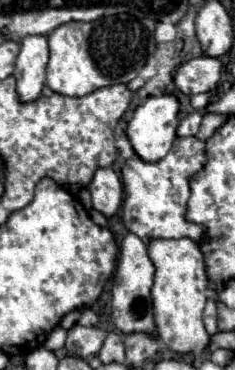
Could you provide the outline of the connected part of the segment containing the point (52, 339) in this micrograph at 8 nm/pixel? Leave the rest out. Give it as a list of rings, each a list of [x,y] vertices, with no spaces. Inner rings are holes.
[[[58,325],[58,327],[50,333],[50,337],[46,339],[44,347],[46,347],[46,349],[50,349],[50,351],[62,349],[62,347],[64,347],[64,341],[66,341],[66,335],[68,335],[68,331],[66,331],[66,329],[62,329],[62,327]]]

